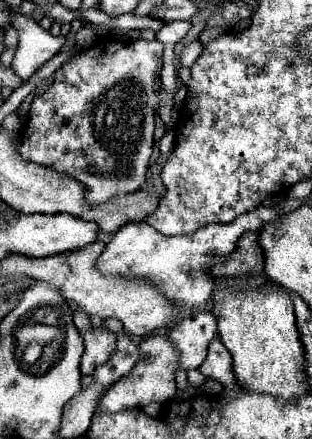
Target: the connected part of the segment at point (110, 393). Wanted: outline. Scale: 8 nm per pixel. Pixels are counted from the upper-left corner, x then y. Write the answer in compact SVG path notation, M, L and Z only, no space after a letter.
M153 334L145 340L139 342L141 350L141 362L133 366L131 374L125 378L119 378L109 386L105 392L105 398L101 398L97 410L99 412L121 412L125 408L137 408L137 406L147 406L151 402L167 402L173 398L173 388L175 388L175 372L179 368L179 352L173 348L167 336L163 334Z

